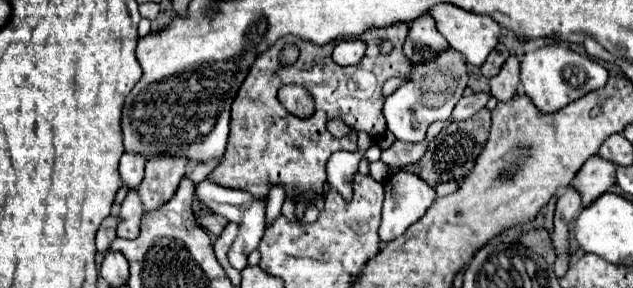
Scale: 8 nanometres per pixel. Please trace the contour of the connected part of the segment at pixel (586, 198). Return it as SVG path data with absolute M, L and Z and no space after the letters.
M598 154L588 158L584 166L572 180L572 186L582 194L582 204L596 200L600 194L608 192L616 182L616 164L600 158Z

